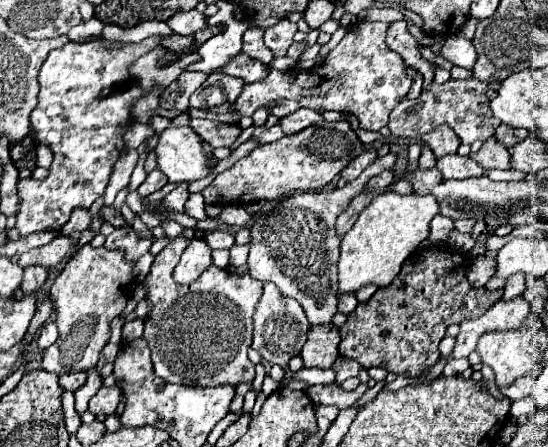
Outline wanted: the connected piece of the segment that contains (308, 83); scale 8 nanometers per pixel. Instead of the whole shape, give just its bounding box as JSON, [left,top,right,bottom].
[232,21,412,131]

